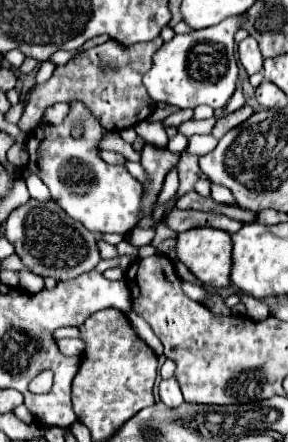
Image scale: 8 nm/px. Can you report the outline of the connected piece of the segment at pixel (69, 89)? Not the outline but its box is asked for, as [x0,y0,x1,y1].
[17,37,163,133]

